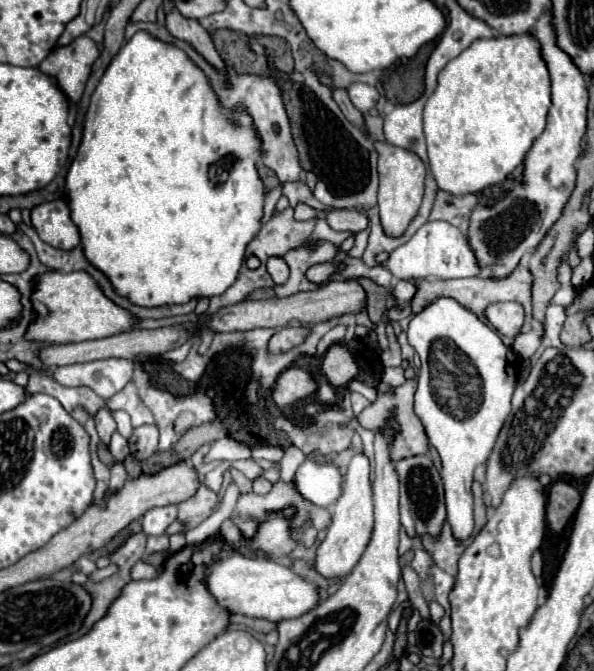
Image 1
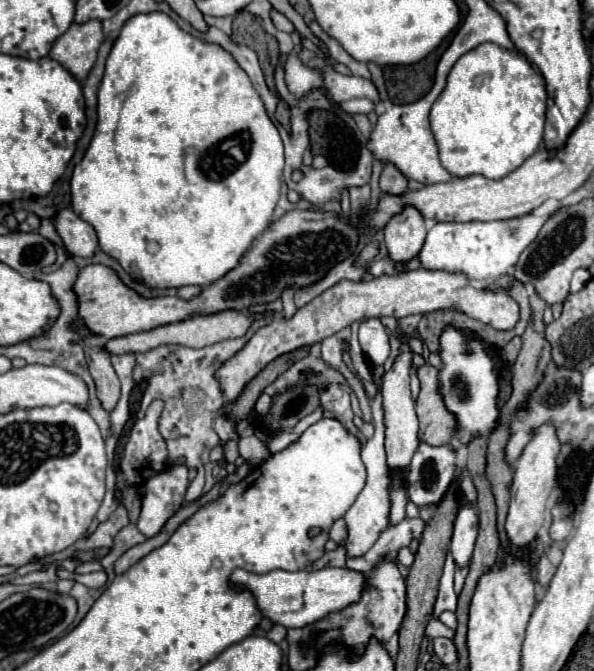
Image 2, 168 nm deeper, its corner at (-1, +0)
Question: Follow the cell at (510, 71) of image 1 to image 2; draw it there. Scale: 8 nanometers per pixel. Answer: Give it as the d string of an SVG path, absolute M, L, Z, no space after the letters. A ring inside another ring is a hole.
M481 43L453 65L447 77L447 87L431 109L431 129L439 145L443 167L453 177L467 177L477 173L487 179L501 179L509 175L541 147L545 109L547 91L543 85L543 77L533 67L533 63L521 57L517 51L501 49L495 43Z

